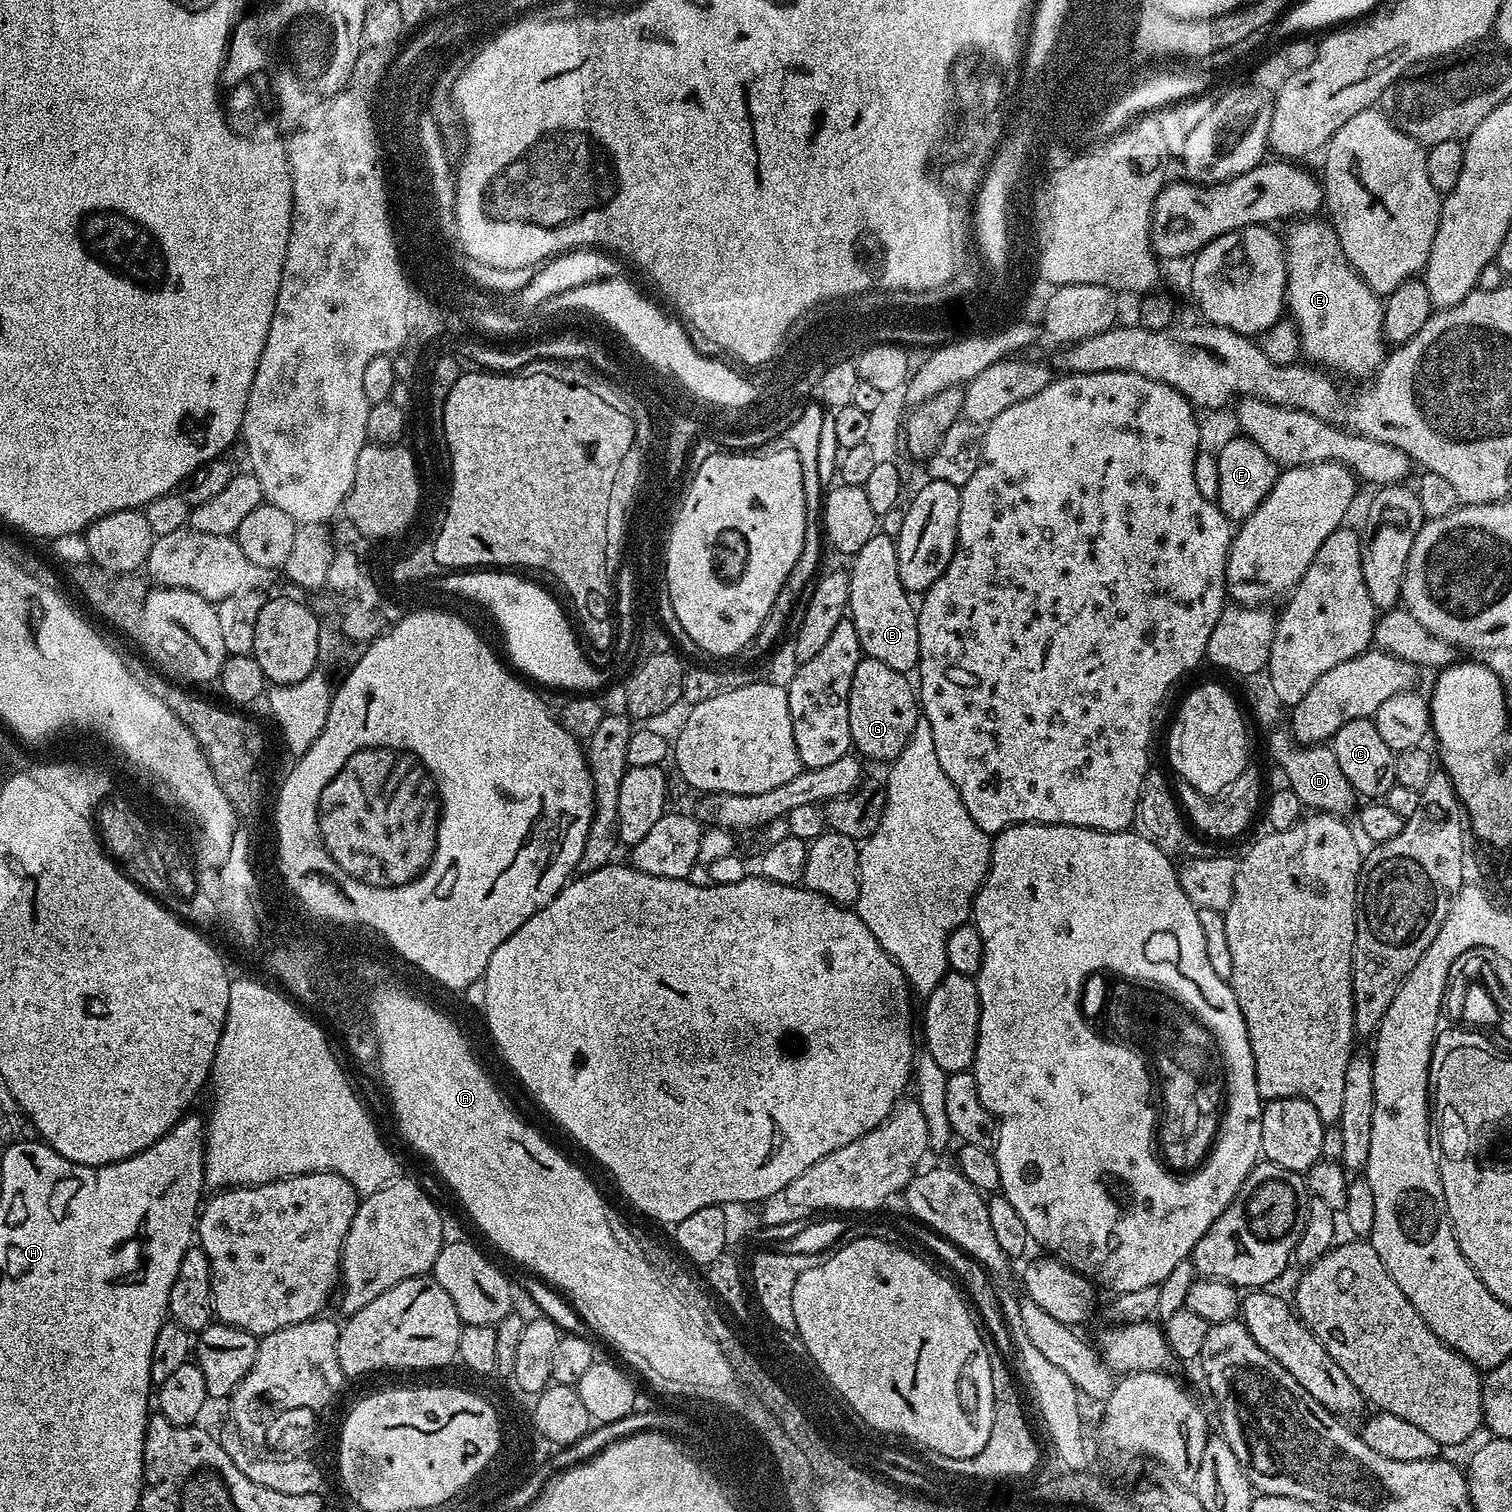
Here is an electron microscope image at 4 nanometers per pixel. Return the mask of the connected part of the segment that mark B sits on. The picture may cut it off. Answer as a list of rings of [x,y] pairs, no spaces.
[[[877,534],[870,538],[870,542],[866,542],[866,546],[862,546],[862,550],[858,550],[855,556],[851,557],[850,571],[848,572],[848,611],[854,630],[858,630],[858,642],[860,643],[860,651],[869,660],[877,660],[878,662],[886,662],[886,666],[890,666],[890,670],[898,670],[905,674],[911,673],[919,665],[920,662],[920,647],[918,646],[918,615],[917,605],[914,603],[913,597],[902,586],[902,578],[898,578],[898,554],[896,553],[896,541],[893,537]]]

